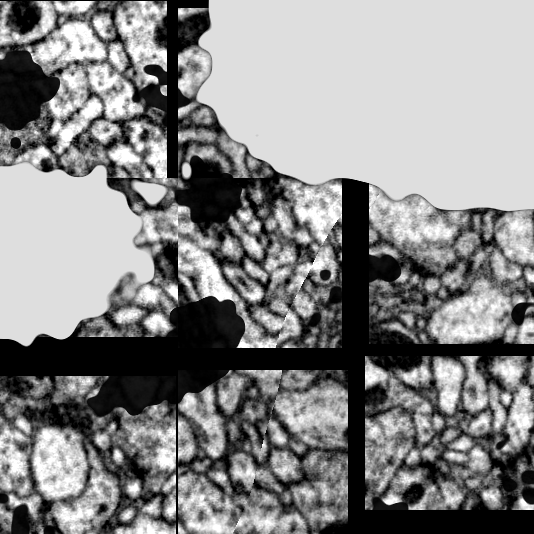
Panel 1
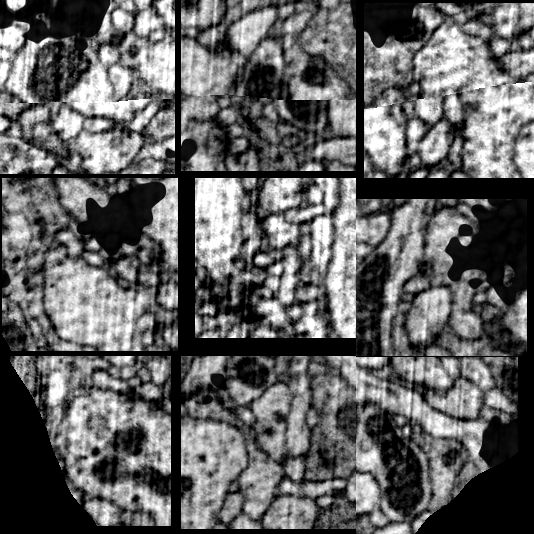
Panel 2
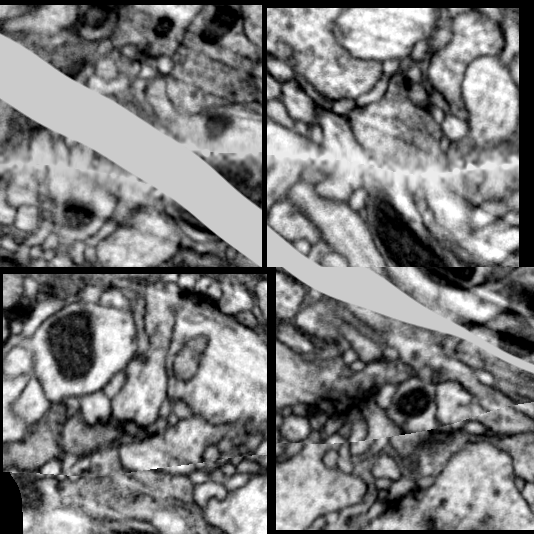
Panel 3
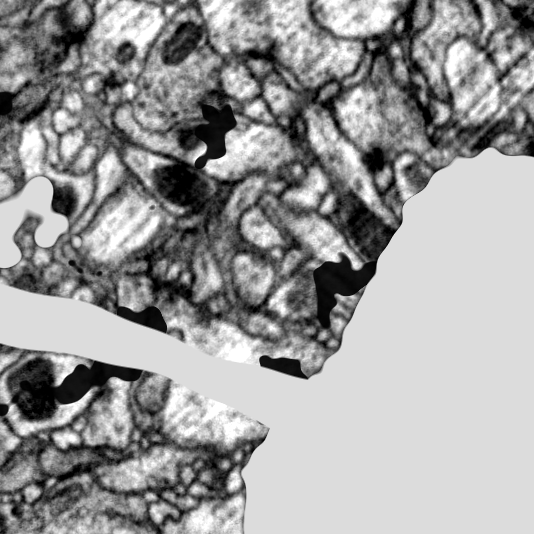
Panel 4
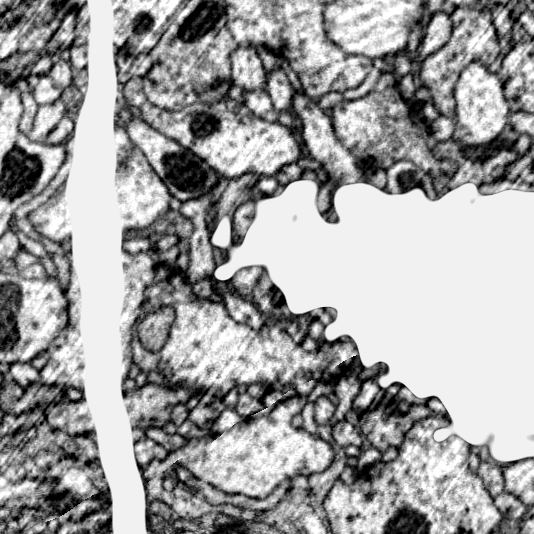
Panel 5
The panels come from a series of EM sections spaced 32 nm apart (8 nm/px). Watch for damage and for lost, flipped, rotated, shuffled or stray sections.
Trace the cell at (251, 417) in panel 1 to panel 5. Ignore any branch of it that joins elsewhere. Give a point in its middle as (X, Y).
(292, 174)

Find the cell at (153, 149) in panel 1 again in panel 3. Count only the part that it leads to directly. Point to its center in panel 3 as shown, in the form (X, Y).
(455, 406)

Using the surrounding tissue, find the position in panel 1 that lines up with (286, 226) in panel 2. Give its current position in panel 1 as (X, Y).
(275, 265)

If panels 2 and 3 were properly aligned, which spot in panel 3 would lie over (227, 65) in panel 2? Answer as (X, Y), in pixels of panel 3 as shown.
(153, 223)

